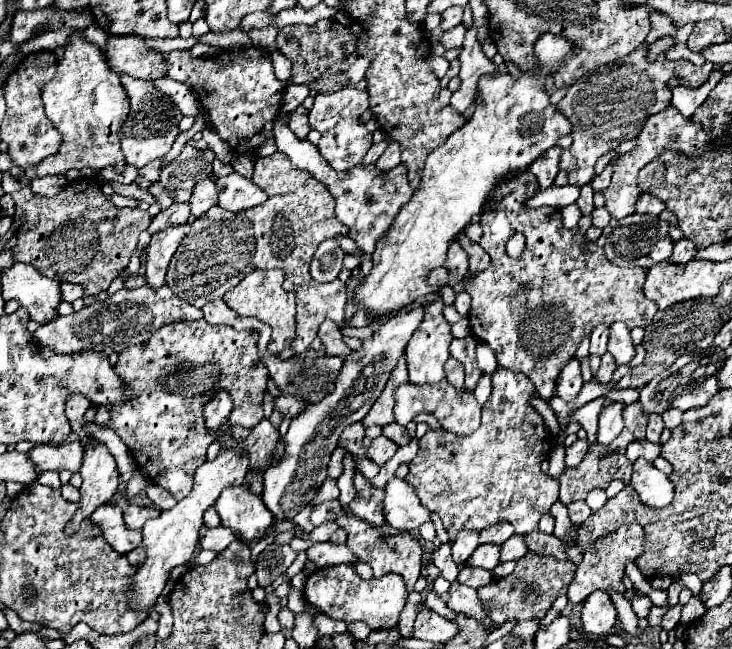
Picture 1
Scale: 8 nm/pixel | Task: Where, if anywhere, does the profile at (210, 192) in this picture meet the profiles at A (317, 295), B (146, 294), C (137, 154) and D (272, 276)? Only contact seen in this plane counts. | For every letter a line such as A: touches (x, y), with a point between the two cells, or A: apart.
A: touches (207, 210)
B: apart
C: apart
D: apart

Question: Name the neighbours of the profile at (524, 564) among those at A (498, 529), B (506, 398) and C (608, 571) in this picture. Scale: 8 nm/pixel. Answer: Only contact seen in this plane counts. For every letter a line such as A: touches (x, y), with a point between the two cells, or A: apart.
A: apart
B: touches (547, 554)
C: touches (570, 581)

